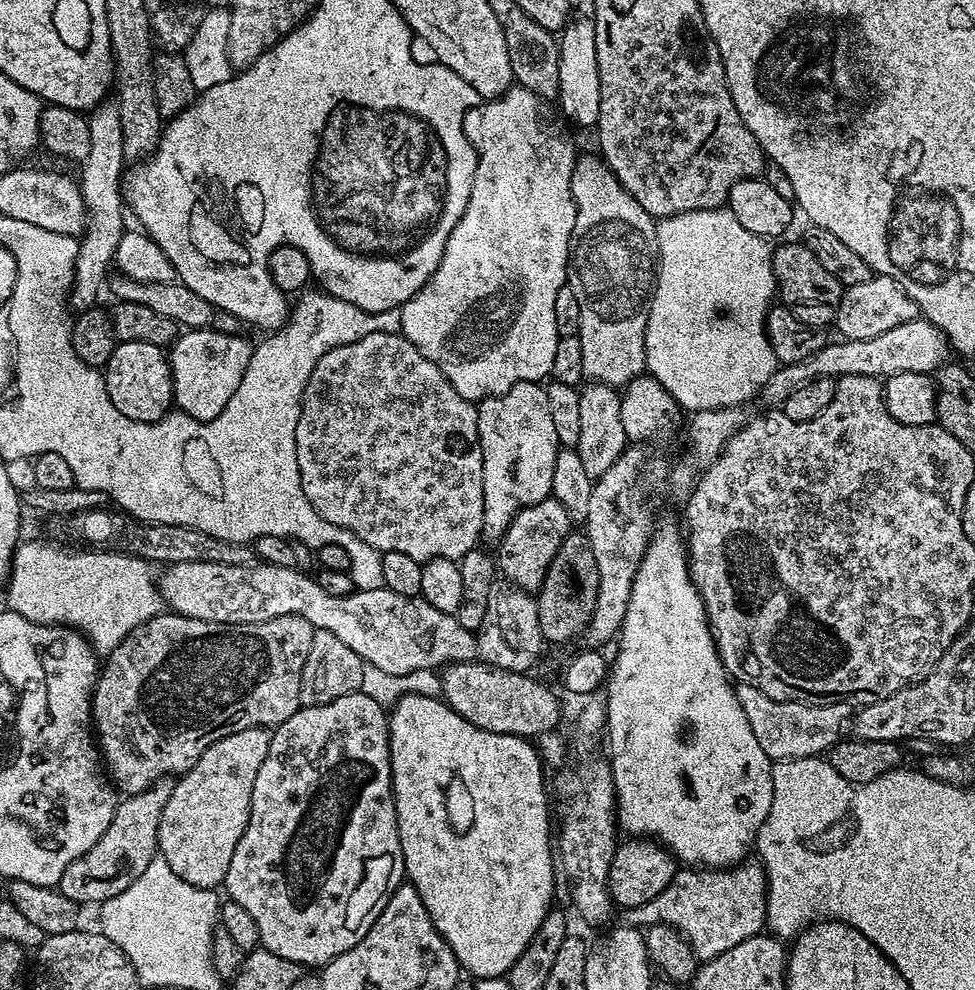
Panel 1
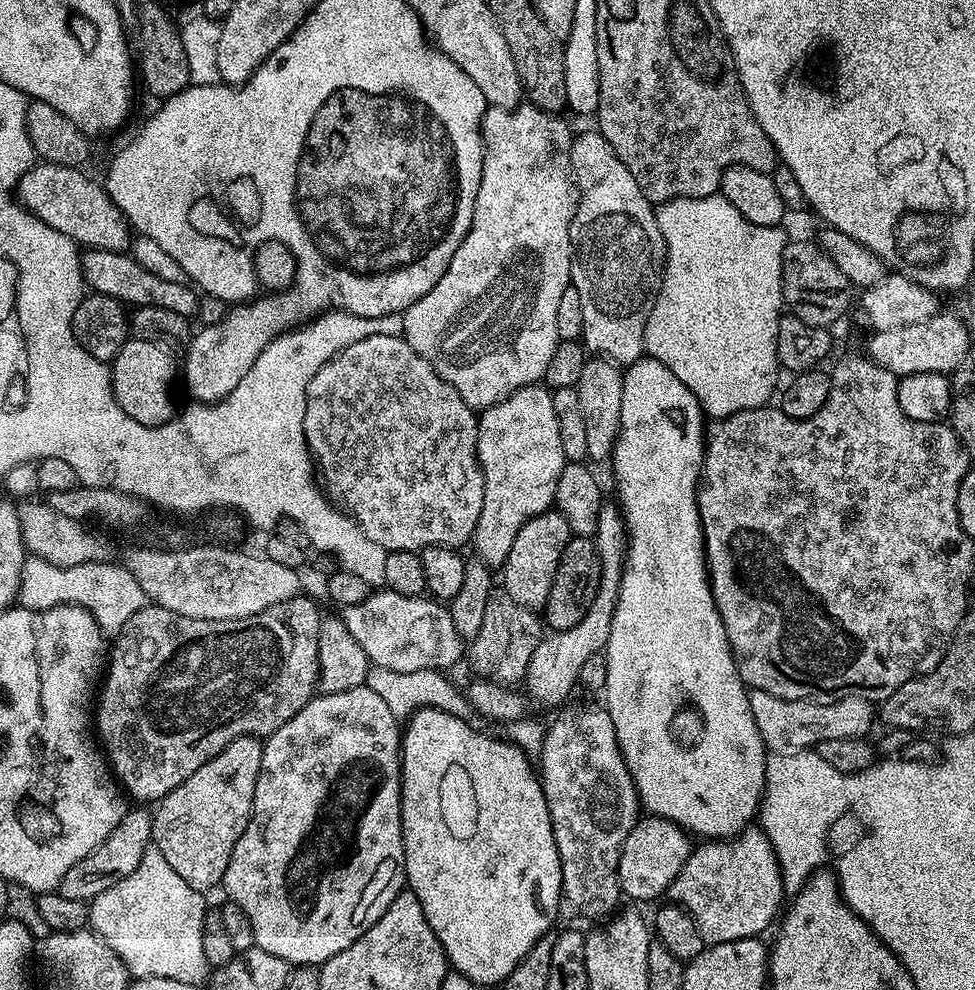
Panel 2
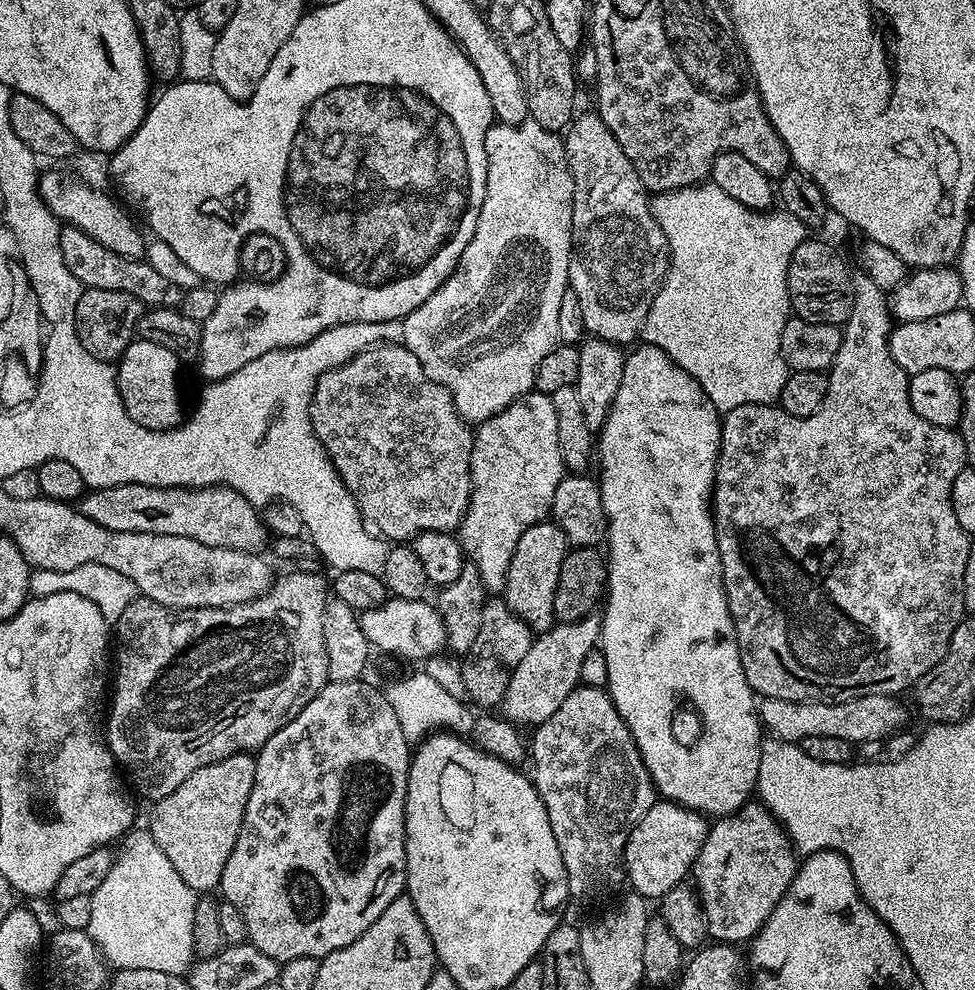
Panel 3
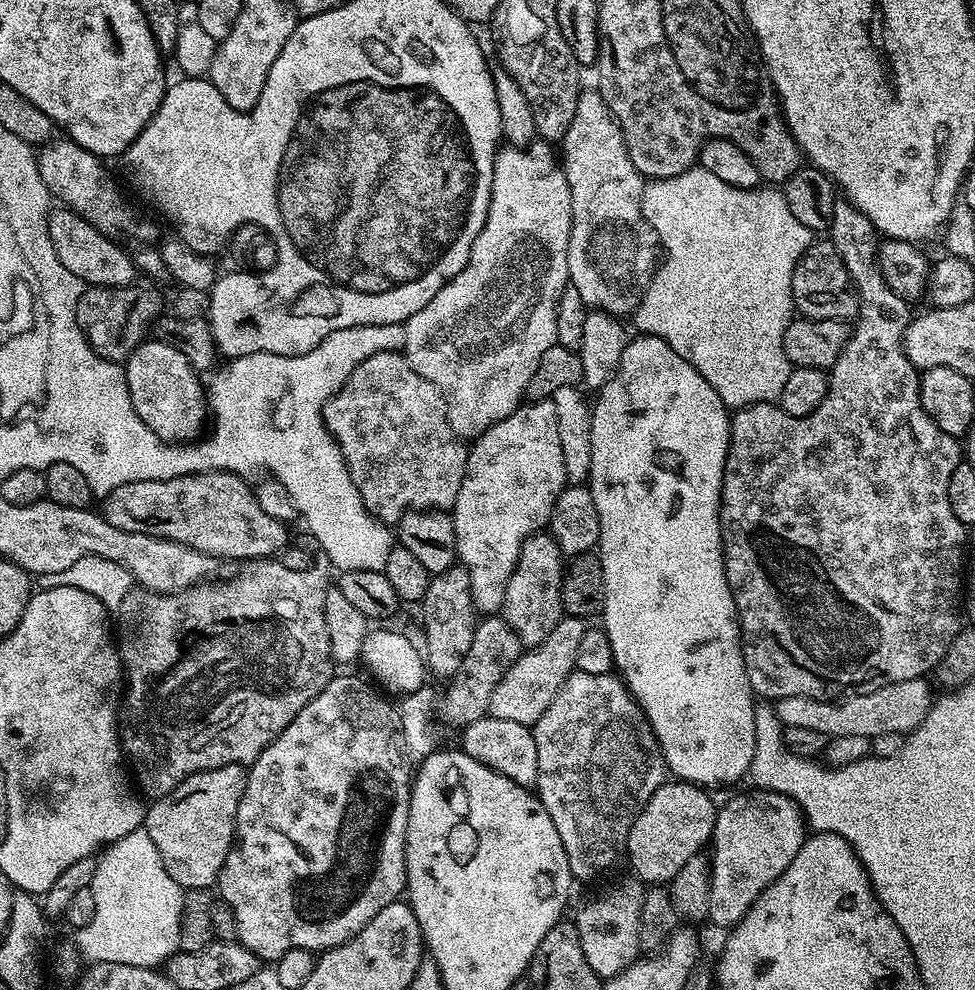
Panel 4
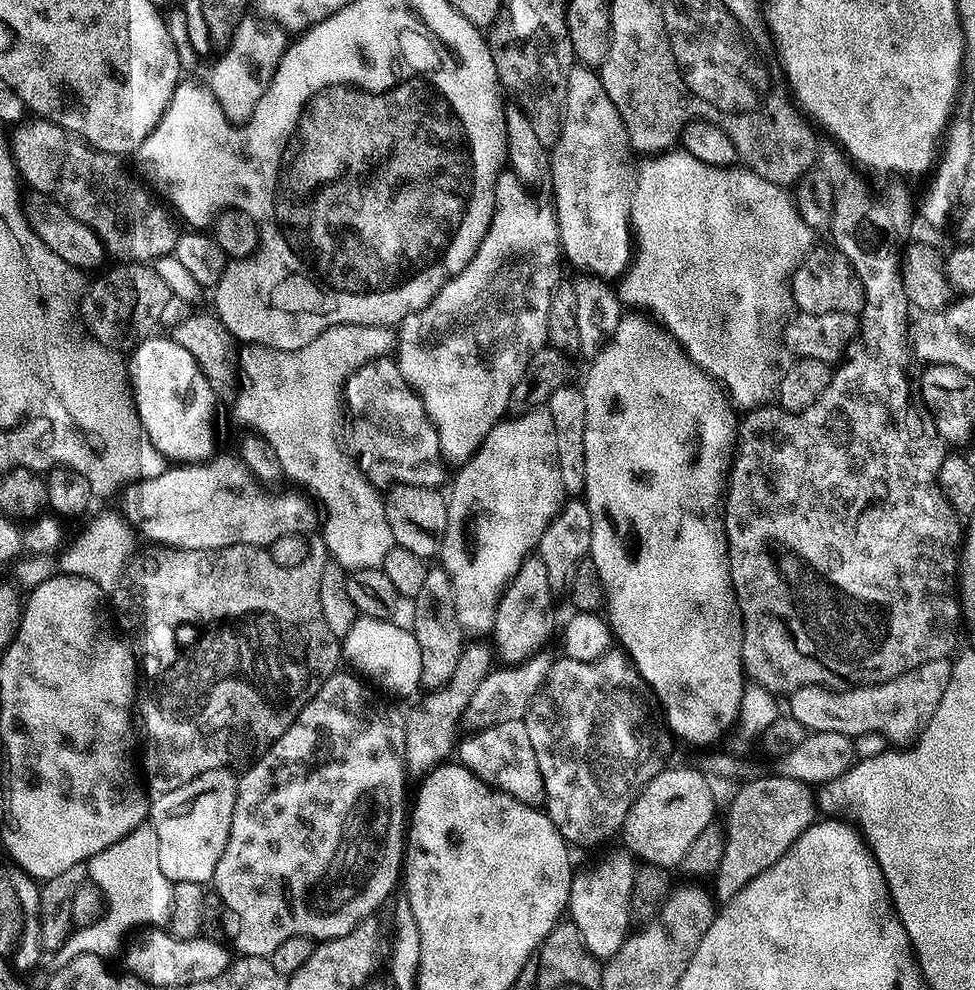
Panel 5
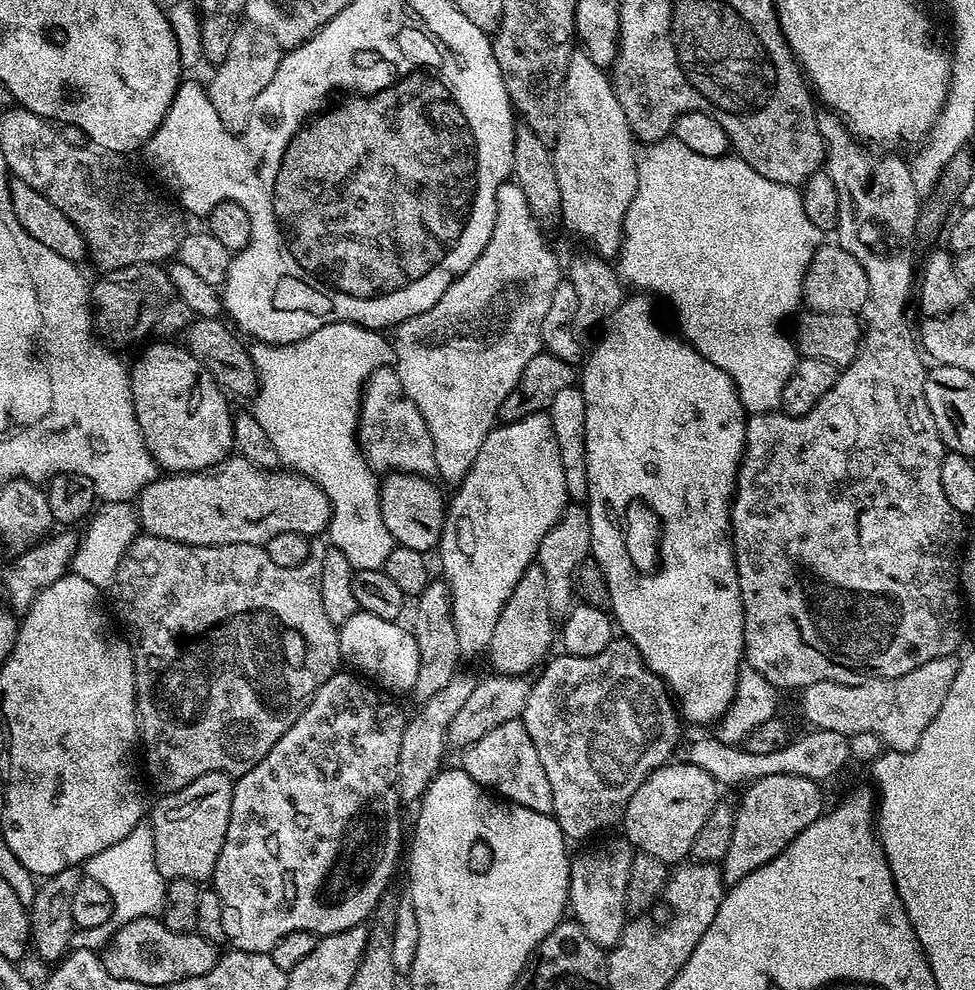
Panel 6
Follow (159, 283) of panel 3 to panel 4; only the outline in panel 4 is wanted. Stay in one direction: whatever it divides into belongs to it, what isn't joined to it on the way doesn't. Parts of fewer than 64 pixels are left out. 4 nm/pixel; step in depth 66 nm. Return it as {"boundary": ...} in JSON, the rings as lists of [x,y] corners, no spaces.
{"boundary":[[[56,206],[48,213],[48,237],[58,254],[58,262],[70,270],[85,286],[98,285],[103,288],[122,288],[135,283],[138,269],[133,257],[128,256],[115,239],[102,235],[86,218],[70,208]]]}

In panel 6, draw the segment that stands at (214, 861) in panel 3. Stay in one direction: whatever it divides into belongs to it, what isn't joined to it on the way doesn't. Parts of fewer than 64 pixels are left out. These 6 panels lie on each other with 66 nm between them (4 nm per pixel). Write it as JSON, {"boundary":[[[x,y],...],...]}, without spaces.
{"boundary":[[[225,772],[202,774],[202,778],[194,778],[190,786],[161,795],[161,800],[153,808],[151,805],[154,858],[165,881],[204,882],[211,877],[226,838],[226,826],[230,822],[233,783],[233,777]]]}

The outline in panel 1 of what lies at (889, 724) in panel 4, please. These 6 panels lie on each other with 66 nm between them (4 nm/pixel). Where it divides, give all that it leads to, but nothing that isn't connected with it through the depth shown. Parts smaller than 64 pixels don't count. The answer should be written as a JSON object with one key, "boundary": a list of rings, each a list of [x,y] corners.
{"boundary":[[[737,683],[735,685],[736,697],[742,704],[742,710],[746,710],[746,719],[750,722],[750,730],[754,730],[754,738],[758,738],[758,746],[766,750],[766,754],[774,762],[777,760],[797,760],[807,756],[820,756],[827,753],[838,740],[841,739],[846,725],[850,720],[849,705],[843,704],[804,704],[801,700],[772,700],[762,690],[758,690],[749,684]]]}

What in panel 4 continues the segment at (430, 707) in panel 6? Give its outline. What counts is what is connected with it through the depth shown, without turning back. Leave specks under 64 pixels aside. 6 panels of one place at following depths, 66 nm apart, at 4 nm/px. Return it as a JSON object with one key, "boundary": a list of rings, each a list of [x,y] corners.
{"boundary":[[[488,614],[477,623],[474,630],[474,642],[470,642],[470,650],[466,650],[466,658],[462,658],[462,666],[447,681],[448,689],[444,697],[438,700],[438,712],[444,715],[448,724],[463,726],[482,718],[488,711],[490,694],[494,694],[494,686],[502,680],[506,670],[520,657],[522,645],[518,634],[510,630],[504,619],[496,614]]]}

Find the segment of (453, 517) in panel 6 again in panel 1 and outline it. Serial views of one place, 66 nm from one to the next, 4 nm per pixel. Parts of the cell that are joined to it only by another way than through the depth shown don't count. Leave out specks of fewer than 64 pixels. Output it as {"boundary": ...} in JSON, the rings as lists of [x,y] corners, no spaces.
{"boundary":[[[523,380],[510,386],[510,390],[502,394],[486,397],[479,401],[476,413],[478,438],[482,446],[482,494],[484,495],[480,535],[485,541],[499,542],[511,526],[513,518],[523,508],[534,506],[551,497],[554,466],[558,462],[562,445],[558,433],[554,430],[554,417],[550,415],[547,387],[535,380]]]}

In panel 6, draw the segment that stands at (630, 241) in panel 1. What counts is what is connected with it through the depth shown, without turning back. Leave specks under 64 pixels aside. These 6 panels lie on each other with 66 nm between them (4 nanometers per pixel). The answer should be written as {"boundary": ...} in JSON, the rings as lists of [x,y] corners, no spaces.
{"boundary":[[[573,51],[572,55],[567,57],[559,114],[560,129],[551,149],[554,174],[558,174],[560,216],[565,226],[589,240],[593,244],[589,245],[599,255],[605,258],[615,257],[620,251],[620,238],[624,234],[624,214],[638,187],[638,148],[635,148],[637,145],[626,122],[626,114],[622,114],[622,106],[612,89],[609,73],[590,62],[590,58],[585,56],[583,51]]]}

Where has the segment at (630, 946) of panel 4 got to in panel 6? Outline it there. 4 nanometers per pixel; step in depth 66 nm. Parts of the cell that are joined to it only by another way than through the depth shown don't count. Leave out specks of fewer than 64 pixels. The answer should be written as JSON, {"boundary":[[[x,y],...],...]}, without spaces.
{"boundary":[[[617,838],[571,857],[568,887],[570,916],[582,926],[582,930],[586,930],[586,938],[595,944],[611,946],[620,940],[626,923],[626,882],[630,876],[633,855],[632,845],[623,838]]]}

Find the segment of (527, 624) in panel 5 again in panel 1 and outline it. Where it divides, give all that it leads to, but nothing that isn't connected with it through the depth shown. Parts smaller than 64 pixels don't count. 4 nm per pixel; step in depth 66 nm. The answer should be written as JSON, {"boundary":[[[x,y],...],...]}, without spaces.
{"boundary":[[[549,498],[534,506],[526,506],[513,518],[511,526],[498,542],[499,575],[523,592],[539,592],[546,578],[546,570],[550,562],[554,562],[554,554],[558,554],[558,546],[562,546],[573,528],[570,514],[566,514],[566,506],[562,506],[562,502]]]}

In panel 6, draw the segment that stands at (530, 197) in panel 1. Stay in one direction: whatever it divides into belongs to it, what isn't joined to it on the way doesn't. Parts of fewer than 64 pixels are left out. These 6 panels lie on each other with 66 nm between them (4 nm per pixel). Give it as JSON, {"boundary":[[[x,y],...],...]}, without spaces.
{"boundary":[[[505,182],[496,195],[496,217],[494,218],[494,234],[490,234],[490,242],[486,242],[486,250],[478,254],[476,261],[422,314],[414,314],[406,322],[397,324],[394,329],[394,347],[396,349],[396,362],[394,370],[402,382],[402,390],[418,406],[422,418],[426,422],[426,430],[430,430],[430,438],[434,442],[434,462],[436,463],[436,476],[444,479],[451,486],[459,486],[466,478],[470,466],[474,466],[474,458],[478,458],[478,450],[482,450],[482,442],[486,442],[493,428],[497,427],[500,407],[506,402],[506,394],[516,389],[516,383],[522,378],[522,370],[526,370],[526,362],[534,358],[542,350],[540,343],[540,327],[542,318],[546,318],[546,310],[550,310],[550,302],[554,298],[554,286],[562,278],[562,264],[556,261],[554,253],[548,249],[548,244],[540,234],[540,227],[533,216],[530,206],[526,202],[526,194],[515,182]]]}

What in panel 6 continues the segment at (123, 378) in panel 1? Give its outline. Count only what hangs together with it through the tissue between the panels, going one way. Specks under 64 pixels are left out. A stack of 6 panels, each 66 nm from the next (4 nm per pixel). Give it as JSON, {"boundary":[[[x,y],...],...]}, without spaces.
{"boundary":[[[156,342],[152,344],[130,368],[132,397],[136,421],[142,430],[148,452],[165,473],[203,472],[217,464],[224,463],[233,451],[232,420],[233,409],[228,409],[229,397],[216,379],[206,370],[199,358],[193,356],[187,347],[180,348],[176,342]]]}

